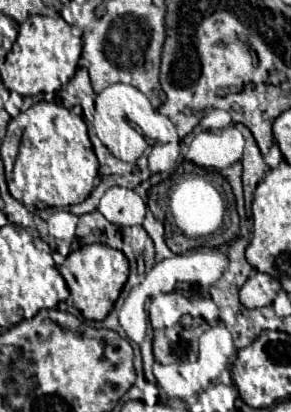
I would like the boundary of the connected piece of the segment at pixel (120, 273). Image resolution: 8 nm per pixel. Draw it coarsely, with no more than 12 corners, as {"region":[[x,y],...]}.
{"region":[[81,245],[59,273],[87,321],[103,321],[127,277],[127,257]]}

